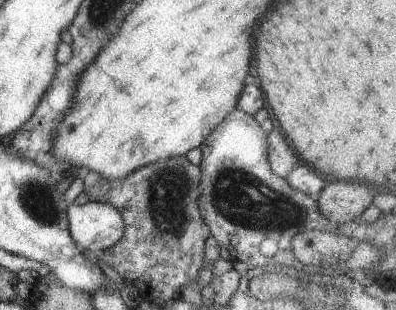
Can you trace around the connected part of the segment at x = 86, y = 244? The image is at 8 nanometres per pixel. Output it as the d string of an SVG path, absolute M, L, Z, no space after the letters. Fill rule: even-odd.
M100 201L68 205L66 219L74 243L84 252L109 249L122 239L126 228L120 211Z

